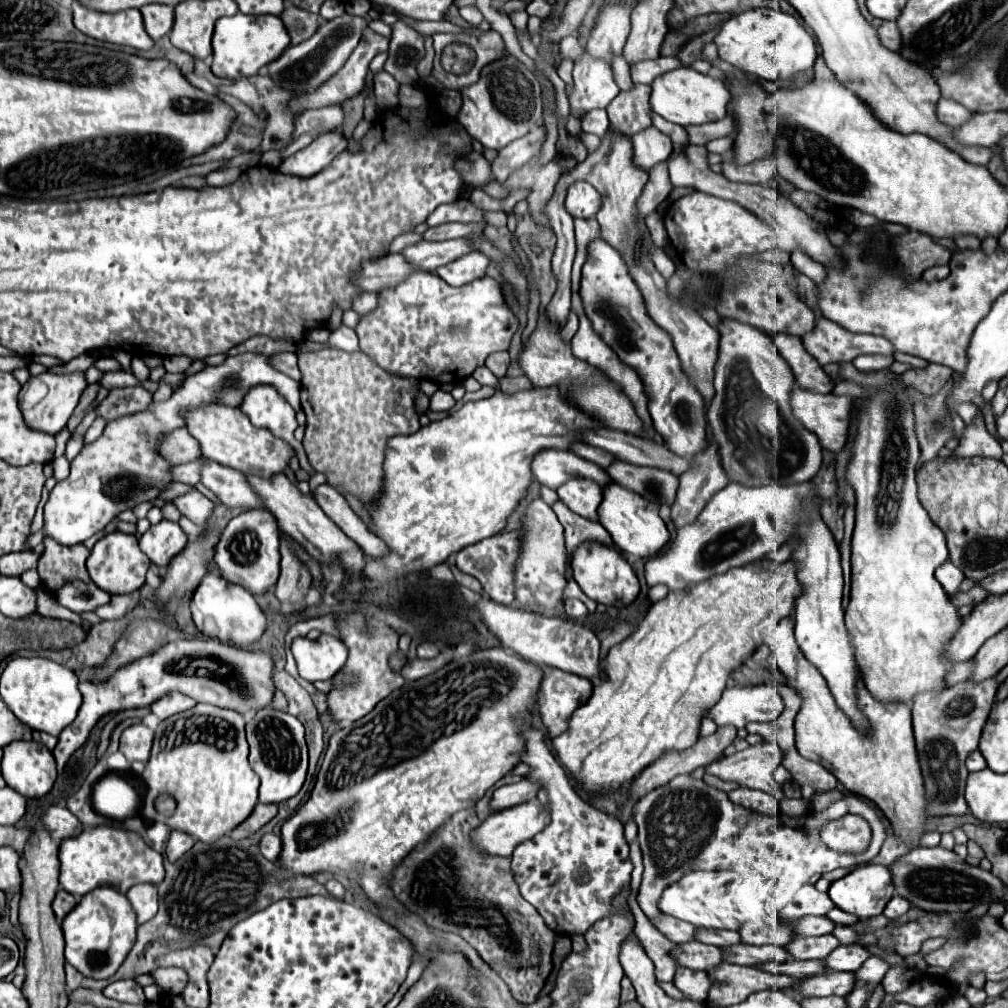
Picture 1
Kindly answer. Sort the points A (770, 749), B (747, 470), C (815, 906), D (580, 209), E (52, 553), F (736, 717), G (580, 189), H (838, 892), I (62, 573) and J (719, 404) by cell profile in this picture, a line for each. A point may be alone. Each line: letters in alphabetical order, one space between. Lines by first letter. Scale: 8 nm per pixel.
A
B J
C
D G
E I
F
H

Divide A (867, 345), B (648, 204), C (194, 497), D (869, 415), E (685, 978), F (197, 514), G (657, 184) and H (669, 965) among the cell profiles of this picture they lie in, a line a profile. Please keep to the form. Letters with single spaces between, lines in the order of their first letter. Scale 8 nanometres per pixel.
A
B G
C F
D
E
H

